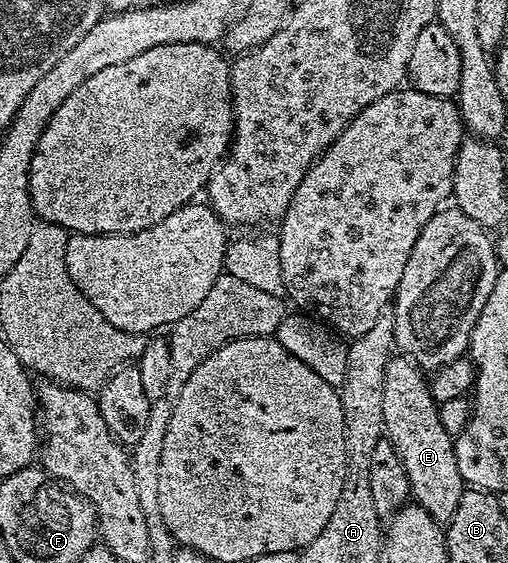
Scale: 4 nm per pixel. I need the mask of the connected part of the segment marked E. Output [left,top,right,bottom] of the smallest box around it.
[384,356,465,524]

